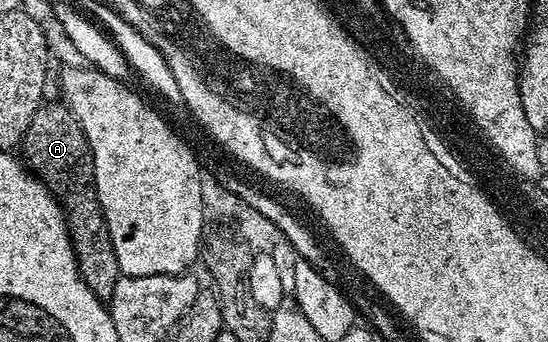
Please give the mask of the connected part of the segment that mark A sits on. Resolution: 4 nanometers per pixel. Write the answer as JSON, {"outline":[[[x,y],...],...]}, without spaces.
{"outline":[[[44,101],[43,105],[37,108],[37,112],[33,112],[29,128],[25,128],[22,150],[22,161],[32,171],[37,172],[38,177],[63,208],[80,276],[98,298],[109,300],[121,275],[117,264],[117,252],[113,252],[111,229],[107,227],[99,203],[99,194],[95,191],[95,166],[89,140],[81,124],[62,101]]]}

